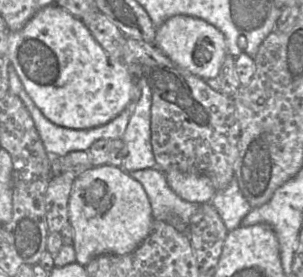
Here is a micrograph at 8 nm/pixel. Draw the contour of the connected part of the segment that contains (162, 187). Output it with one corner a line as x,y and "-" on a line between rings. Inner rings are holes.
144,168
129,172
130,176
139,181
151,204
154,219
166,221
169,217
176,217
188,226
191,217
200,204
191,203
180,198
168,185
166,175
159,168

